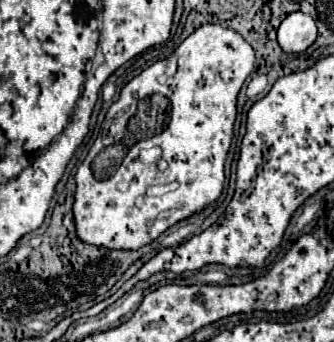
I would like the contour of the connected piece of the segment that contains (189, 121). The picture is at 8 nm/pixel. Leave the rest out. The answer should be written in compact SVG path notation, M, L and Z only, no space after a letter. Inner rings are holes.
M203 24L191 36L187 36L171 56L155 62L127 86L123 86L119 100L111 104L101 126L99 142L103 146L91 148L91 162L85 160L75 174L77 190L73 216L75 232L83 242L111 250L139 250L141 246L159 238L173 224L205 210L221 196L225 180L223 164L231 146L233 122L237 116L235 102L245 78L255 68L253 62L255 54L241 34L219 24ZM156 93L164 94L170 101L172 114L167 130L157 130L159 126L163 128L159 116L163 120L165 114L157 110L155 134L149 138L137 138L129 130L129 120L137 110L137 102ZM115 146L123 148L123 152L99 152ZM151 146L163 148L161 158L169 164L165 172L159 172L155 164L149 166L139 162L139 150ZM97 156L109 160L111 166L99 172L93 164ZM171 182L177 182L173 192L163 196L145 196L143 206L135 206L135 200L149 186Z

